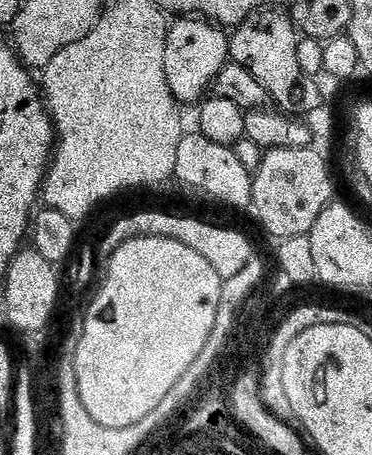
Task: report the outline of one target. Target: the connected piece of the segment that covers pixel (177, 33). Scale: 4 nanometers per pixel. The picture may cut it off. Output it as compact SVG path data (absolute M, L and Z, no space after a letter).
M177 18L168 29L164 59L167 86L171 86L171 94L182 105L192 100L200 101L210 91L219 70L230 63L229 36L218 25L204 18Z

